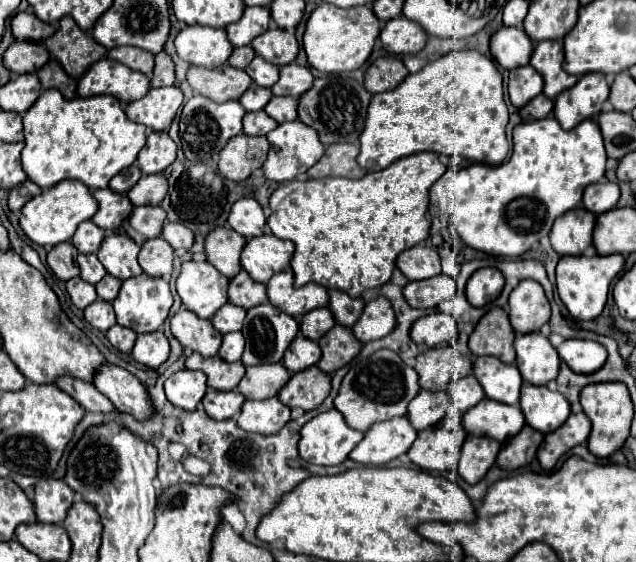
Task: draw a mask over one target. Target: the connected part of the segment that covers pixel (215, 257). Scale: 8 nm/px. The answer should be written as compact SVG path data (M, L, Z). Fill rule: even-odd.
M221 227L209 231L205 237L205 253L207 261L221 271L225 277L235 277L241 271L239 253L245 247L245 237L233 231L231 227Z

